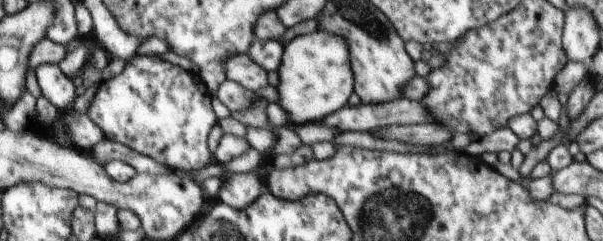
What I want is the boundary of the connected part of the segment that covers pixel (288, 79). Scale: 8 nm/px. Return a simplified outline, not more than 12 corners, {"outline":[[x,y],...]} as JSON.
{"outline":[[321,30],[285,44],[277,103],[291,127],[347,106],[346,39]]}

